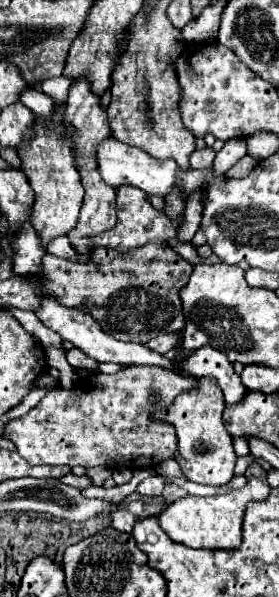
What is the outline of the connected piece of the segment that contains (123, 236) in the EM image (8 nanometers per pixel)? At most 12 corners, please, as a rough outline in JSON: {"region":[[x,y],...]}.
{"region":[[133,186],[117,188],[107,248],[129,252],[169,240],[175,224]]}

